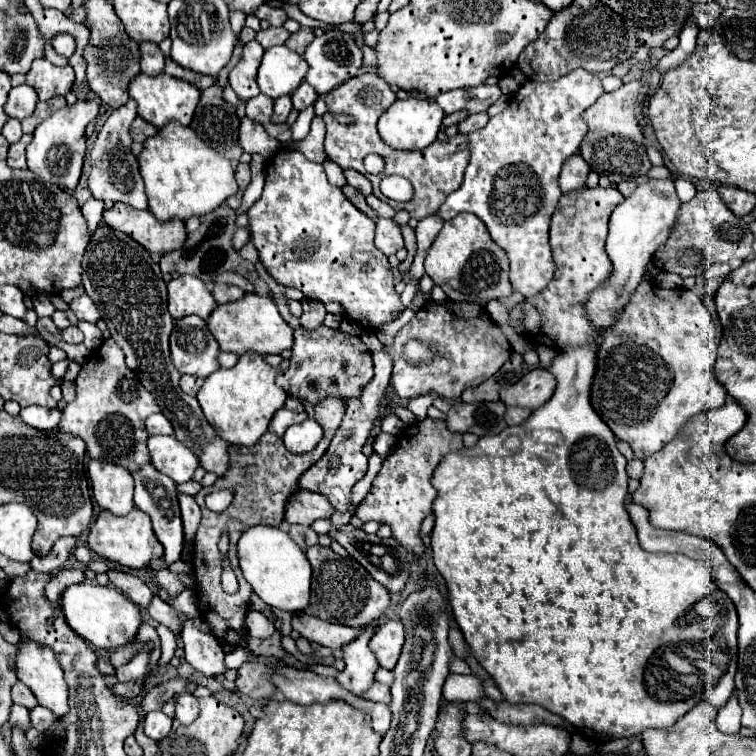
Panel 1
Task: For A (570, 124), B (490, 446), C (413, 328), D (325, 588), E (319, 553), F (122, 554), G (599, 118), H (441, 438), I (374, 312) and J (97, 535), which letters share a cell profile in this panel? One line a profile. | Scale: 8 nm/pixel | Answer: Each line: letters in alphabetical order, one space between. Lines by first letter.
A
B
C
D E
F J
G
H
I

